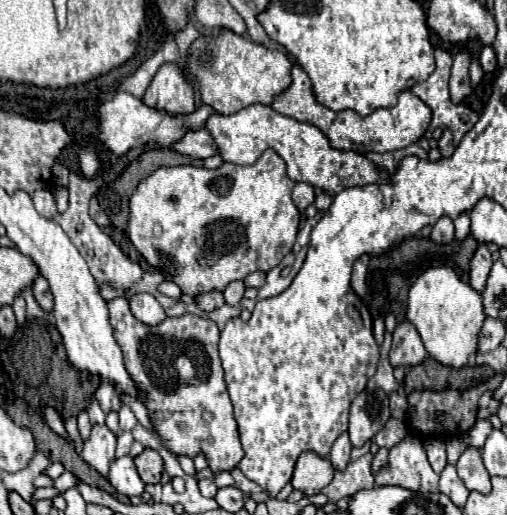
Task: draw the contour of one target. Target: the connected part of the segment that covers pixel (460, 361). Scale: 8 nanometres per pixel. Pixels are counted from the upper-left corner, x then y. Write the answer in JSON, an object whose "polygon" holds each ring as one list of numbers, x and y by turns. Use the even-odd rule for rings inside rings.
{"polygon":[[450,267,426,269,410,287,406,319,416,327,432,359,448,367,464,367,476,353,476,337,484,317,480,293,462,283]]}

